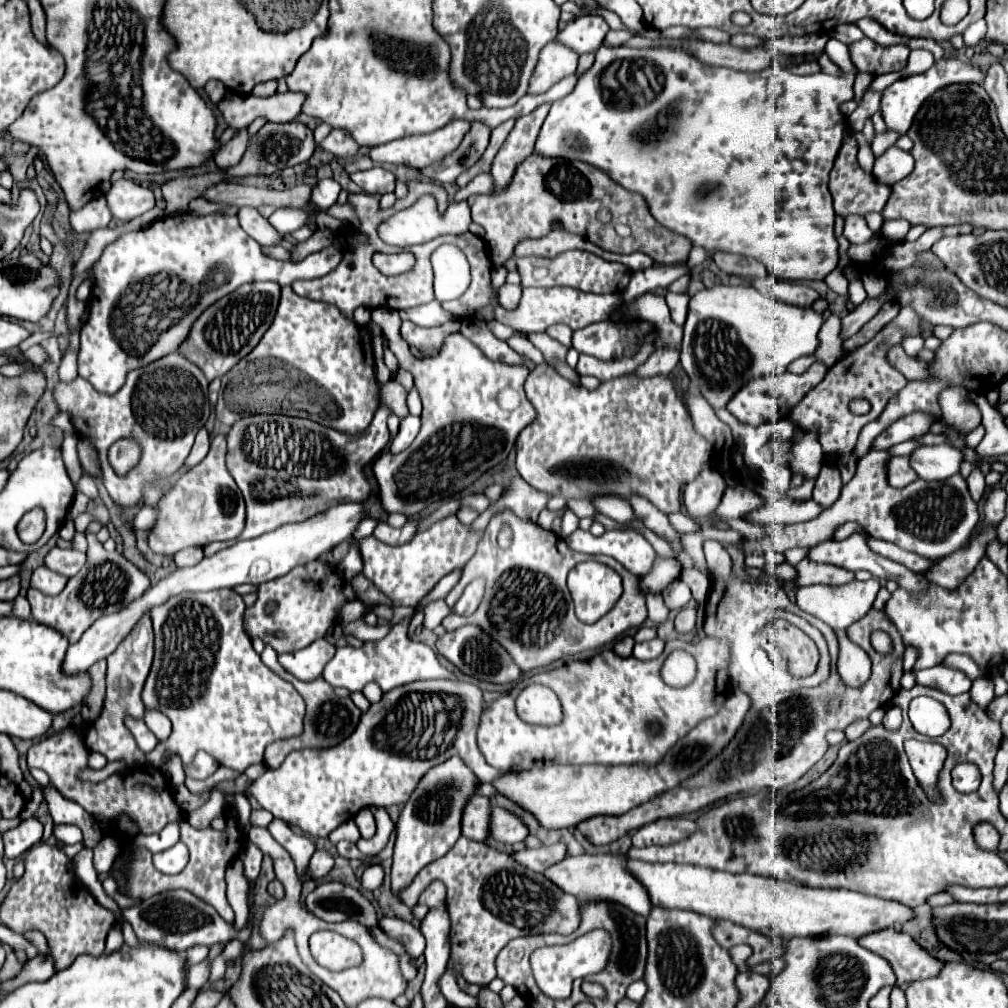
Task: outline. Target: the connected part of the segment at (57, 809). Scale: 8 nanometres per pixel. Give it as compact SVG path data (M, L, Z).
M52 785L44 787L44 799L48 801L48 807L50 807L50 815L54 819L56 825L62 825L62 823L74 823L82 829L84 833L84 843L86 847L94 847L104 835L100 831L100 827L94 823L94 817L84 811L78 803L66 799L58 789L54 789Z

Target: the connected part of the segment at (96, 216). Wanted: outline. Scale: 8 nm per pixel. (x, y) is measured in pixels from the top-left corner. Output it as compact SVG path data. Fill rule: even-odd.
M102 195L98 199L92 199L90 203L86 203L86 207L70 213L70 225L78 233L90 233L94 229L108 227L110 221L112 221L112 213Z

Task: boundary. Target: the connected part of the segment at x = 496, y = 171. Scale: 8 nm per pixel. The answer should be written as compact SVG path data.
M542 105L534 113L520 117L516 121L516 125L510 131L508 139L504 141L502 149L494 157L494 163L490 169L492 179L494 179L494 187L490 193L500 193L502 189L506 189L510 185L510 179L514 177L518 163L522 163L522 159L526 159L534 151L538 131L548 115L548 109L550 109L548 105Z

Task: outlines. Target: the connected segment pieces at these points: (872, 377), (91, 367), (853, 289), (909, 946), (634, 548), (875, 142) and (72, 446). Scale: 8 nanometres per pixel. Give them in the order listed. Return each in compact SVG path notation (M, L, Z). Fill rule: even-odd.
M902 307L898 317L890 321L882 331L878 331L872 341L858 347L856 351L846 353L834 367L830 367L824 381L818 383L818 387L814 387L810 393L806 393L806 397L798 403L798 407L790 411L790 423L794 427L806 433L816 431L824 457L830 459L836 457L840 461L844 455L850 455L858 443L858 431L862 431L862 427L868 421L878 419L878 415L884 411L890 397L898 395L898 391L906 387L908 379L894 365L890 365L888 349L892 349L894 345L902 345L904 337L918 337L920 325L922 325L920 315L916 315L912 307ZM854 399L868 399L872 407L870 413L866 415L852 413L850 403Z
M180 213L176 217L162 217L150 227L136 233L124 233L110 243L102 257L92 265L94 289L90 297L90 319L80 333L78 373L94 385L100 393L116 393L124 385L128 371L144 367L180 347L190 333L190 327L206 307L236 291L244 283L274 281L278 285L292 285L296 279L316 279L328 275L340 265L344 251L338 247L326 247L308 255L300 263L286 263L262 255L260 245L242 231L236 215L206 215Z
M856 279L848 285L848 295L850 295L850 303L852 305L860 305L866 299L866 291L864 291L862 283L858 283Z
M892 927L870 933L858 939L858 943L882 955L894 967L898 985L920 981L920 979L930 979L932 975L938 975L942 965L946 965L946 961L936 959L930 951L920 947L910 935L898 933Z
M576 529L570 537L566 537L566 543L574 551L582 553L602 553L608 557L614 557L618 563L622 563L624 569L634 573L636 577L644 577L652 573L654 563L658 559L658 553L654 547L636 531L606 531L602 537L594 537L588 531Z
M886 129L886 131L882 131L882 133L876 133L874 135L874 139L872 139L872 151L874 151L874 155L878 157L878 155L882 155L888 147L892 147L896 141L898 141L898 133L896 131L890 131L890 129Z
M64 431L64 443L62 443L62 455L64 455L64 465L66 471L70 475L70 479L76 483L82 475L82 467L78 461L78 453L76 453L76 445L78 445L78 437L74 431Z

